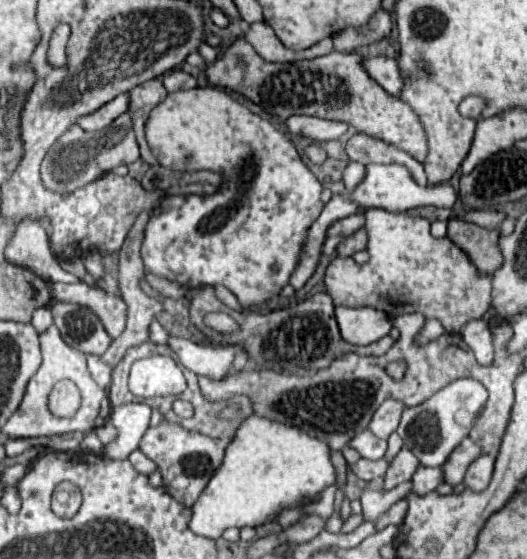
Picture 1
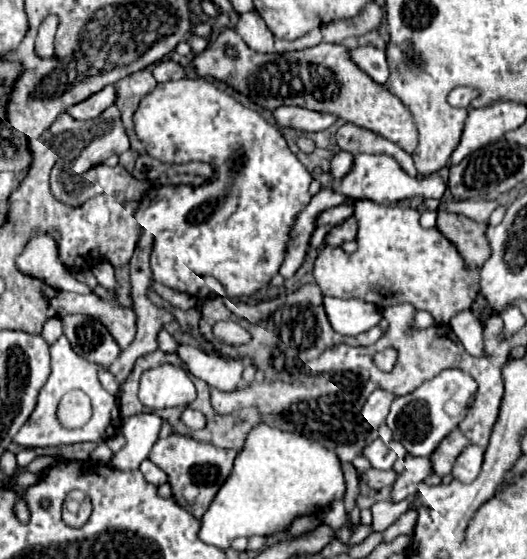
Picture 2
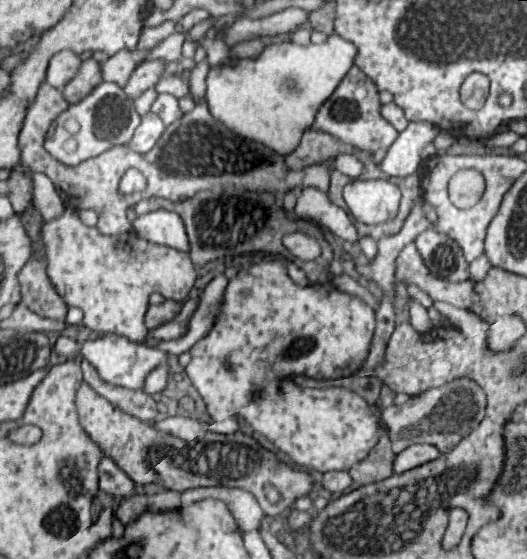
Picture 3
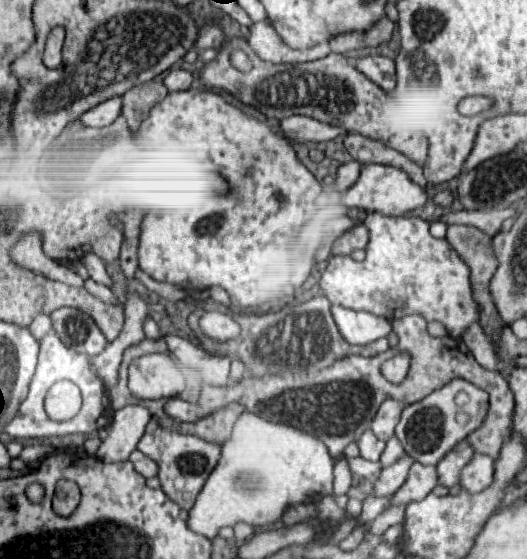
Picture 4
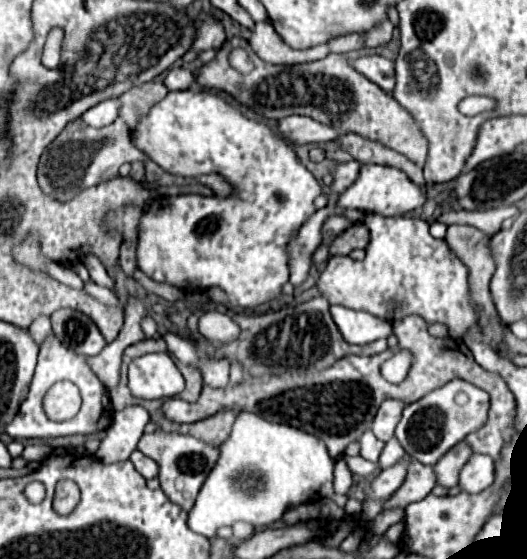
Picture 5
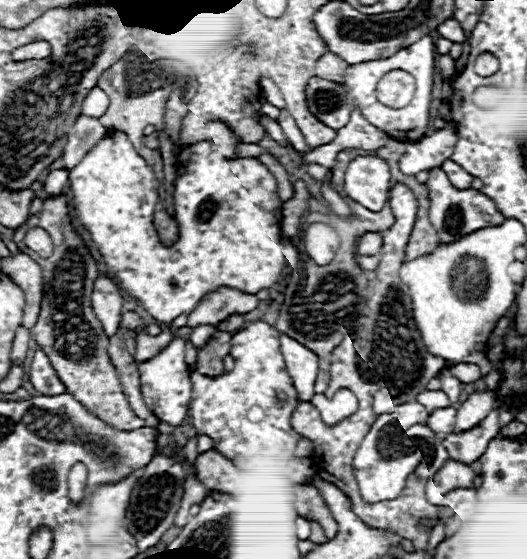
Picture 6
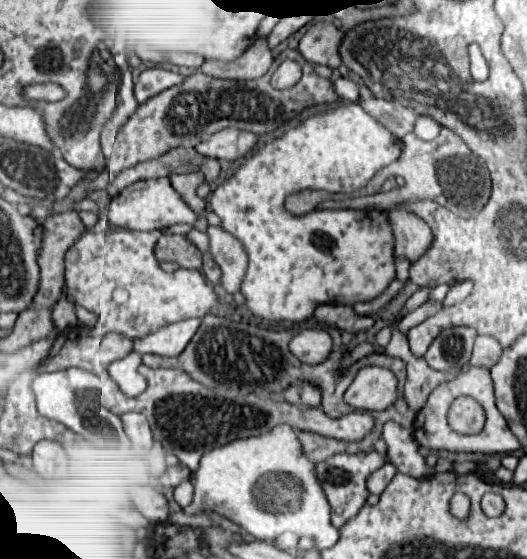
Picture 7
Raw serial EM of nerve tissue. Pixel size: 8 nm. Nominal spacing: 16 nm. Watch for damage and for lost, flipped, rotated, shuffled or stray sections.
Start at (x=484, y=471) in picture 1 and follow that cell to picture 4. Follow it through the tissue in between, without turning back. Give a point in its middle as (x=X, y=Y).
(x=477, y=475)

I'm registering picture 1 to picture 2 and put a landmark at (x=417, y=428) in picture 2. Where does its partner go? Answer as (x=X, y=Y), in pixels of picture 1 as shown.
(x=427, y=438)

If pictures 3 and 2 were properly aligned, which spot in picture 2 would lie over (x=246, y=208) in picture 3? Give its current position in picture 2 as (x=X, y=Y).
(x=289, y=366)

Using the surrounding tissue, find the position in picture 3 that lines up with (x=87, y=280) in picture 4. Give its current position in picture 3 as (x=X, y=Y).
(x=429, y=305)

